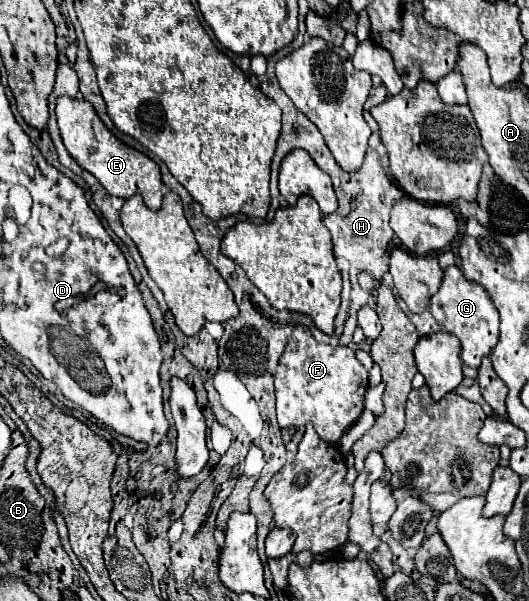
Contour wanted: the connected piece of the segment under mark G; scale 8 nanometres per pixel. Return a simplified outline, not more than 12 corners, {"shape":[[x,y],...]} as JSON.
{"shape":[[444,271],[430,311],[478,369],[498,343],[498,311],[488,293]]}

